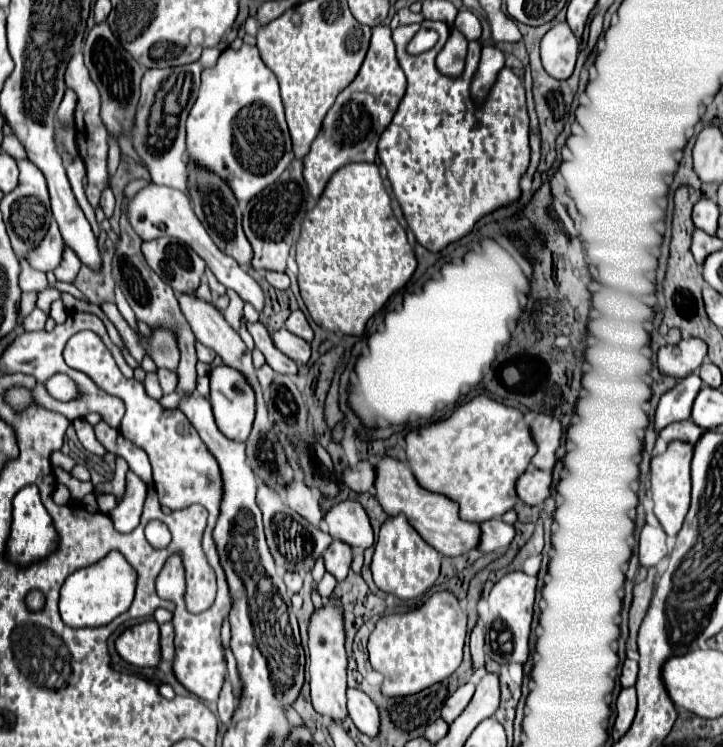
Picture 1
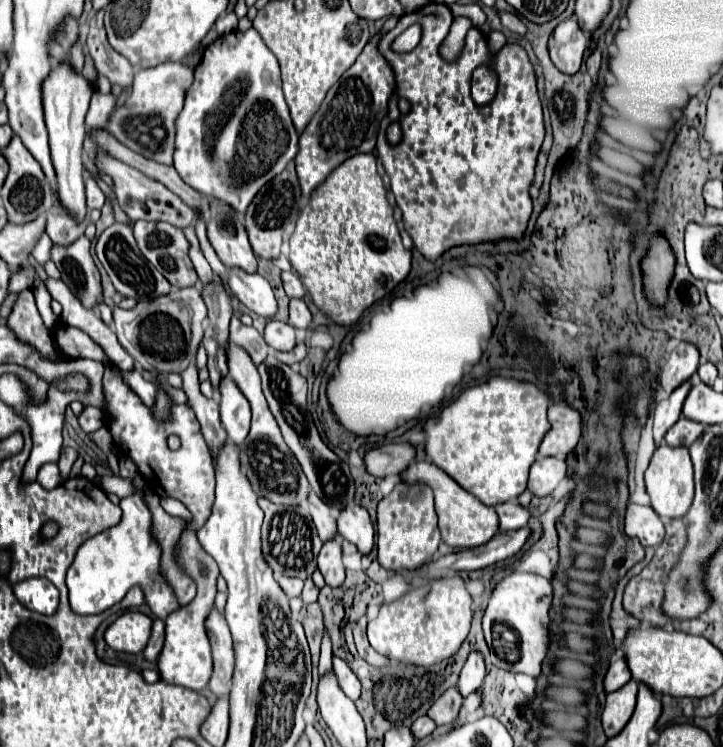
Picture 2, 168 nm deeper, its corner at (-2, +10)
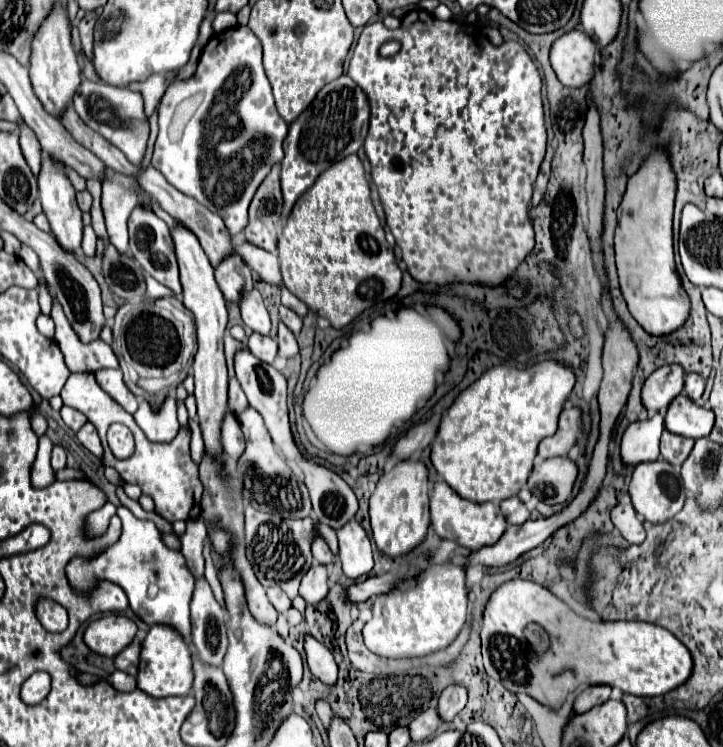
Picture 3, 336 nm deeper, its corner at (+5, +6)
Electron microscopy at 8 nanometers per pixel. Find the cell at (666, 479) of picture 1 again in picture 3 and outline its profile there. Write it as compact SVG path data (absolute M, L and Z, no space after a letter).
M658 458L654 462L642 462L634 468L632 474L632 484L628 486L628 494L632 498L632 504L638 514L644 516L644 520L652 524L662 524L670 518L674 518L682 506L684 506L684 488L682 488L682 478L680 478L680 468L668 464L666 460Z

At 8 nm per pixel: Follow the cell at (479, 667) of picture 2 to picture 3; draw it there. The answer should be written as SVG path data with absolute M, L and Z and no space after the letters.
M452 684L440 694L438 702L438 714L442 720L450 722L468 702L468 690L462 684Z

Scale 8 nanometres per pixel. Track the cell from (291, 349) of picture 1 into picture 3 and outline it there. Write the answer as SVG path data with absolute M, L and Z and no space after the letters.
M254 332L254 334L250 336L248 348L250 348L250 352L252 352L256 358L260 358L260 360L266 362L266 364L272 364L274 358L276 358L276 354L278 354L278 344L276 344L276 340L274 340L272 336L262 336L262 334L258 334L258 332Z

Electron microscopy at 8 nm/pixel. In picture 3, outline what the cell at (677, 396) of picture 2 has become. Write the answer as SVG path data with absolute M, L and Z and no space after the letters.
M656 412L652 418L644 422L634 422L626 428L622 436L622 460L626 464L640 464L650 462L660 456L658 444L664 432L664 416Z

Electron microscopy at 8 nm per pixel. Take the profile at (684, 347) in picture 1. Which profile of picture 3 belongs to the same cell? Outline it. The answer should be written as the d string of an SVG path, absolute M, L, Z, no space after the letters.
M666 364L650 374L650 378L644 382L642 388L642 402L650 412L664 410L674 396L678 396L684 390L686 372L680 368L680 364Z

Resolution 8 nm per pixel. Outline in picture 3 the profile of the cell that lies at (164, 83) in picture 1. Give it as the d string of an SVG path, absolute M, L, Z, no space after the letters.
M84 80L78 86L72 106L78 112L78 116L84 120L84 124L88 124L92 130L102 134L116 148L120 148L132 164L140 164L144 160L148 148L150 124L148 124L148 116L144 114L144 100L140 92Z

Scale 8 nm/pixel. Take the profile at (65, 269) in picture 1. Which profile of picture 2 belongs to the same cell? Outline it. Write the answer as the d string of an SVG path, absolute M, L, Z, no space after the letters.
M51 212L47 214L47 226L45 226L45 232L49 234L49 238L59 244L59 246L69 246L73 244L85 230L89 220L77 224L75 220L71 220L67 214L61 214L61 212Z

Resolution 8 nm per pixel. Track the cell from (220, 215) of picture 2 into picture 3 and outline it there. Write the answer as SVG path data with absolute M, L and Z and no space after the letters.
M236 252L226 256L216 266L216 282L228 302L238 302L254 286L248 264Z

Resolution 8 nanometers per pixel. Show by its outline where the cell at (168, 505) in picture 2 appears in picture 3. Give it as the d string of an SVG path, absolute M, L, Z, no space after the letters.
M207 540L204 541L203 545L203 556L205 559L205 572L204 576L206 580L208 581L213 595L216 598L217 602L225 608L225 602L224 602L224 592L222 589L222 586L220 584L220 581L218 579L218 574L217 570L214 566L212 557L211 557L211 549L210 549L210 544Z

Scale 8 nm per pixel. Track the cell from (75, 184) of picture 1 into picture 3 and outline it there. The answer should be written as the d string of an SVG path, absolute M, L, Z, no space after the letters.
M84 226L82 252L84 252L86 256L94 256L94 254L96 254L96 232L92 230L92 226Z

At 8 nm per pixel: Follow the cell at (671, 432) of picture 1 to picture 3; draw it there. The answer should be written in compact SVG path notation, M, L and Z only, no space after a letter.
M664 430L662 442L660 442L660 456L664 460L668 460L670 464L680 466L686 460L686 456L690 454L692 446L694 446L694 440L692 438L678 436L678 434L672 434L672 432Z

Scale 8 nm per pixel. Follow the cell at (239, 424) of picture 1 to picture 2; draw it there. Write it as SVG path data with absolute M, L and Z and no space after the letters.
M223 378L219 386L221 394L221 422L227 430L229 442L241 444L249 434L249 422L251 422L251 408L241 390L235 386L233 380Z

